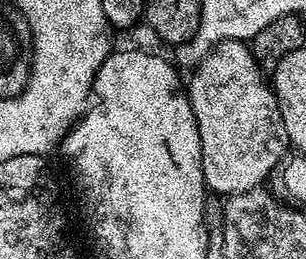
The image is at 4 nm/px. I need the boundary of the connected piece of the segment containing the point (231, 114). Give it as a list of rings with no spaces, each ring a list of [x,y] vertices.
[[[233,39],[220,42],[218,46],[213,47],[209,55],[197,63],[190,73],[193,75],[190,76],[189,82],[187,78],[187,97],[193,109],[195,124],[199,128],[203,176],[206,187],[214,195],[228,196],[258,189],[264,183],[261,181],[273,169],[276,171],[285,158],[283,156],[285,146],[287,150],[287,139],[281,105],[277,102],[277,96],[266,75],[264,78],[261,73],[262,67],[253,55],[252,49],[244,41]]]

